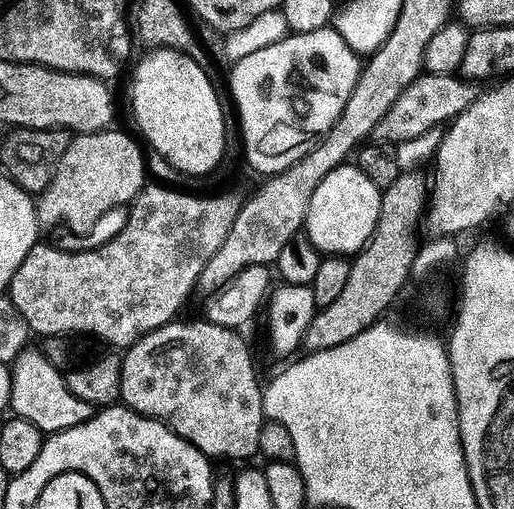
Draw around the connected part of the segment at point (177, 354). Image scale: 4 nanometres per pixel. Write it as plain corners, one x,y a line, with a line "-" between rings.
175,319
166,325
163,329
152,331
146,337
142,337
125,350
124,356
121,358
120,368
122,371
122,395
121,404
125,408
136,411
145,417
151,417
154,421
163,421
169,429
176,435
180,435
180,439
184,439
188,443
192,443
192,447
196,447
205,457
217,459
223,457
226,461
246,461
249,457
258,457
260,453
260,435
262,434
263,425
267,424
264,403
262,402
264,385
258,382
258,369
254,366
254,357
250,354
250,345
241,336
243,335
237,329
225,329
222,326
216,326
207,319
201,321
182,321
183,319

